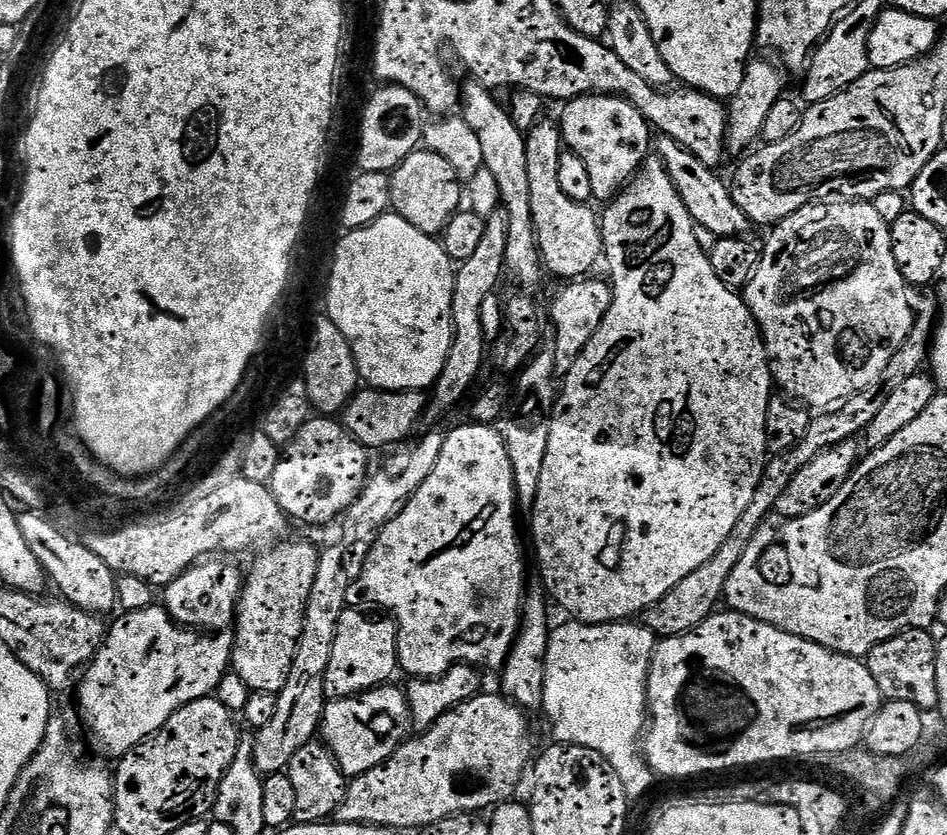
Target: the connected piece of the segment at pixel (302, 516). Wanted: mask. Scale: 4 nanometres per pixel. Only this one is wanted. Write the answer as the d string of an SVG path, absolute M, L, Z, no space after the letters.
M310 418L283 449L278 470L274 470L270 481L274 498L278 506L282 506L284 515L293 521L301 520L304 524L328 524L335 516L343 517L363 492L365 484L370 479L368 456L369 449L359 444L339 419Z

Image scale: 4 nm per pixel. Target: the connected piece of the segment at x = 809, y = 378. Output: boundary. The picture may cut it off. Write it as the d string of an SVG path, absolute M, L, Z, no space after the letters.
M844 200L843 202L817 202L802 206L802 210L780 221L771 229L771 232L772 237L766 242L763 241L760 261L750 282L742 290L742 295L748 304L748 309L752 311L757 326L760 327L760 335L764 337L764 348L768 352L768 359L772 366L775 387L779 391L781 388L784 391L781 393L785 397L796 402L803 402L812 410L828 410L833 406L843 405L844 401L849 400L851 396L856 396L865 388L869 388L878 378L878 374L886 370L890 358L896 353L898 346L907 338L912 328L914 304L913 301L908 301L909 285L904 283L902 274L898 270L898 262L894 262L891 227L883 220L882 215L878 214L872 202Z

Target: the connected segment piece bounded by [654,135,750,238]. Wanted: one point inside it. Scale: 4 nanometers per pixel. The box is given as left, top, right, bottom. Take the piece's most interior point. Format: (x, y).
(709, 202)

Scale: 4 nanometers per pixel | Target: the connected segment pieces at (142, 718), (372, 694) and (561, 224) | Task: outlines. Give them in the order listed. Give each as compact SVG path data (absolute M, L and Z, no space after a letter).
M163 606L136 608L117 618L107 629L104 645L96 651L91 664L84 669L78 684L80 716L92 740L105 757L119 758L134 750L143 740L156 735L172 715L191 700L201 700L216 691L218 682L230 671L233 637L228 634L201 634L173 620Z
M392 687L371 688L356 696L325 703L319 735L345 776L355 778L366 774L366 770L374 770L374 766L386 762L386 758L393 756L409 739L412 711L408 705L408 693L403 687Z
M542 118L533 128L526 132L526 170L530 173L530 210L534 218L536 245L540 247L540 258L545 269L548 268L556 276L565 276L565 281L571 282L584 278L596 263L601 263L606 252L606 241L600 233L600 216L591 212L588 204L579 204L566 194L562 194L562 186L558 186L558 162L562 151L560 126L555 119Z

